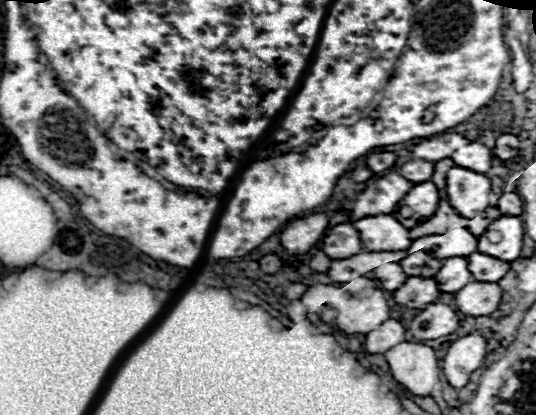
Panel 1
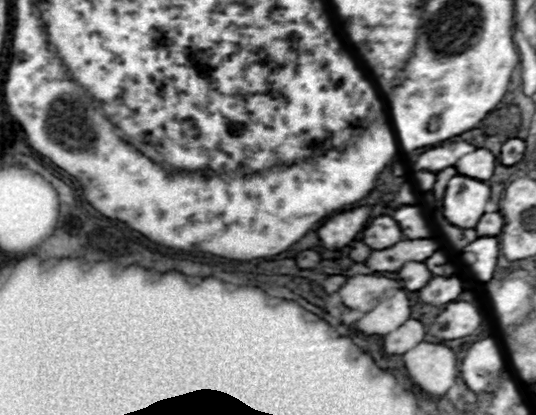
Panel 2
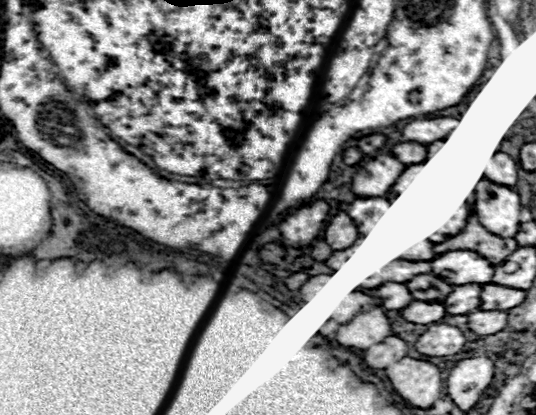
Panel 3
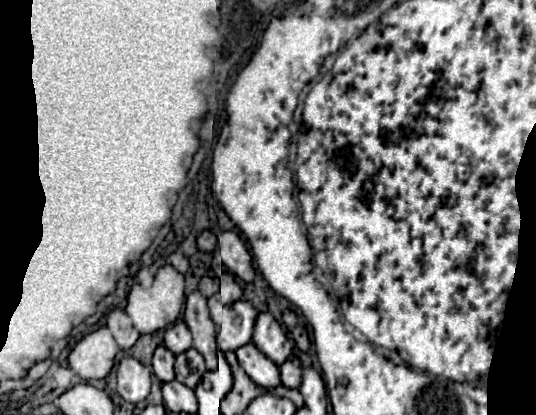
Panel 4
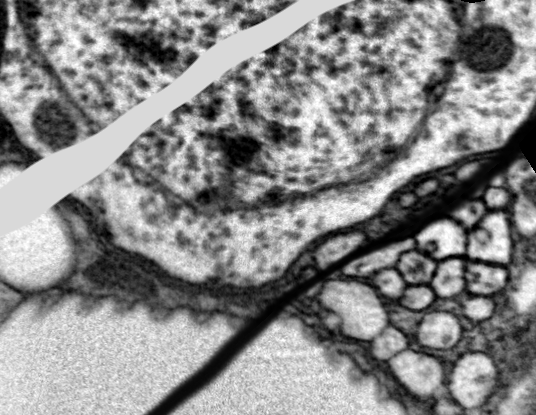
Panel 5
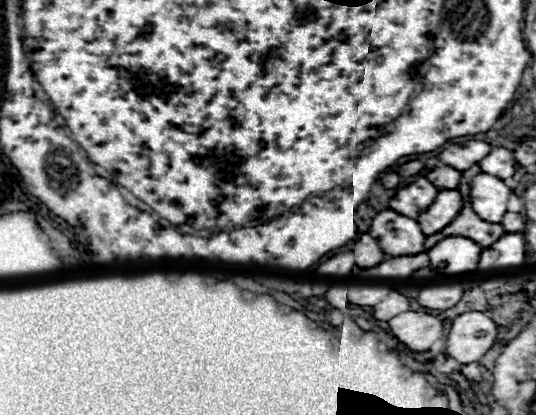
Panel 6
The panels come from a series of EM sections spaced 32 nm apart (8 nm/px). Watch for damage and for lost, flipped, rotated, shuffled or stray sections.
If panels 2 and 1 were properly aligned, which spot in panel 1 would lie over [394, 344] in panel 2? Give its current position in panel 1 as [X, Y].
[377, 342]

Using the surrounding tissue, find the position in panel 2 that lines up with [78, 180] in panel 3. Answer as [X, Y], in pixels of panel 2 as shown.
[86, 184]

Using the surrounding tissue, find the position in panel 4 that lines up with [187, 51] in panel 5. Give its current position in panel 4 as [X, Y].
[423, 131]

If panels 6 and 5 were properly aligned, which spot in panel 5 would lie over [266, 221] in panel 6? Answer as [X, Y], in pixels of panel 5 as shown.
[278, 204]

